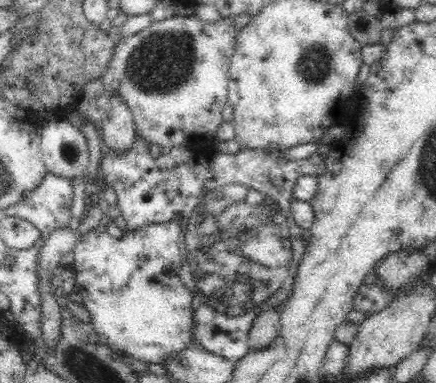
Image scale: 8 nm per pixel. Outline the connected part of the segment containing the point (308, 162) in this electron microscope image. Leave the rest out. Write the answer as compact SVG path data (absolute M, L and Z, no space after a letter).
M136 134L133 140L133 145L124 152L113 152L110 150L102 159L101 167L104 171L105 182L115 189L118 195L118 206L126 221L126 229L128 231L135 231L137 228L145 227L145 225L158 224L169 221L176 221L185 231L183 239L179 243L181 245L181 271L179 277L181 281L188 287L192 293L192 307L193 316L192 321L192 346L199 351L207 351L213 355L220 356L229 361L237 361L241 359L247 350L248 346L248 331L252 324L253 318L257 312L265 311L266 308L277 307L278 304L284 302L291 291L293 291L294 277L298 270L298 265L303 259L304 253L307 250L311 241L311 234L292 223L290 203L292 200L292 189L300 175L314 175L318 176L321 172L326 170L325 155L314 152L306 156L304 159L286 159L282 154L283 150L268 150L268 149L251 149L239 148L236 153L219 153L219 152L194 152L194 157L179 165L176 165L170 170L162 171L156 164L155 159L149 153L149 142L141 135Z

